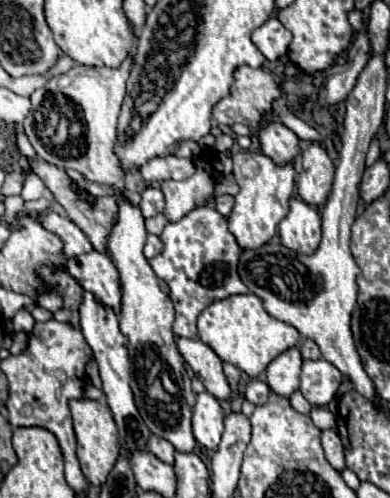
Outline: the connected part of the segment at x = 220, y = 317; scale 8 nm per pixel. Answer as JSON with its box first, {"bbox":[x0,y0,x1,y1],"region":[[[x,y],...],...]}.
{"bbox":[198,292,300,378],"region":[[[250,292],[212,302],[198,316],[198,338],[208,344],[224,362],[234,364],[250,378],[260,376],[280,352],[300,344],[300,332],[294,326],[270,316],[260,298]]]}

